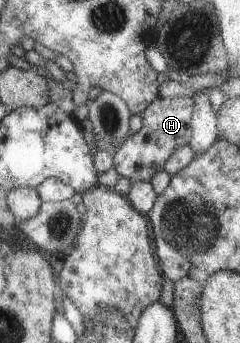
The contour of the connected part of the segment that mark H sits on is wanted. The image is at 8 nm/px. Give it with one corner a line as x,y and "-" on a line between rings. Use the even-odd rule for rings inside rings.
158,96
141,113
142,127
140,130
129,137
114,154
114,168
117,174
132,182
151,182
161,170
166,168
169,158
176,150
191,144
193,112
193,97
176,96
168,99

